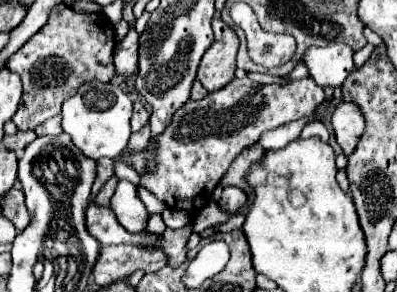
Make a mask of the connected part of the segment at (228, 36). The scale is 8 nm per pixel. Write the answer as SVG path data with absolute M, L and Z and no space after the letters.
M217 17L213 19L213 31L215 31L215 41L205 51L197 71L197 79L203 83L207 91L217 91L233 79L235 57L239 47L235 31Z

